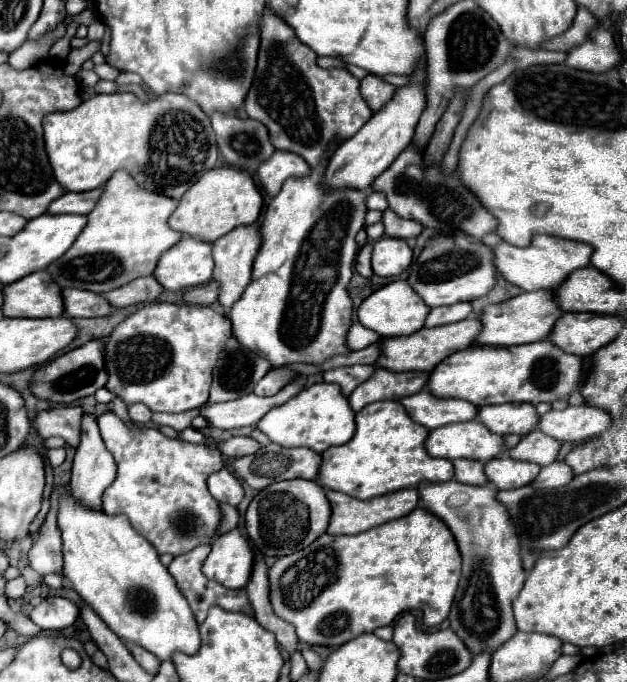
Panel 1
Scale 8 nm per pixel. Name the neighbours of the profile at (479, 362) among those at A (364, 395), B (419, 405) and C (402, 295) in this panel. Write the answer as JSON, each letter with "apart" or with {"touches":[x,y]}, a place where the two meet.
{"A":{"touches":[429,379]},"B":{"touches":[451,397]},"C":"apart"}

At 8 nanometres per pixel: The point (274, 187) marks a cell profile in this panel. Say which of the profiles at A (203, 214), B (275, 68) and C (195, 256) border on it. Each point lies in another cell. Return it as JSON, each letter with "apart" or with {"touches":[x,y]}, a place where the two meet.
{"A":{"touches":[258,183]},"B":{"touches":[296,154]},"C":"apart"}

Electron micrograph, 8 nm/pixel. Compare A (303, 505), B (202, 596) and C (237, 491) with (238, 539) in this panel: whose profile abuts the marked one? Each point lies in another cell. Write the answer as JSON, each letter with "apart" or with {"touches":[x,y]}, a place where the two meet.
{"A":{"touches":[248,539]},"B":{"touches":[211,578]},"C":"apart"}

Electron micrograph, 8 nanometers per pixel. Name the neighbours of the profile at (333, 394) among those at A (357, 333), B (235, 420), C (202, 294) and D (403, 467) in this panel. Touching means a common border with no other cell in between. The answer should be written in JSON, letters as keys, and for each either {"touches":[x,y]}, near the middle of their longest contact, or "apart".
{"A":"apart","B":{"touches":[278,405]},"C":"apart","D":{"touches":[345,442]}}

